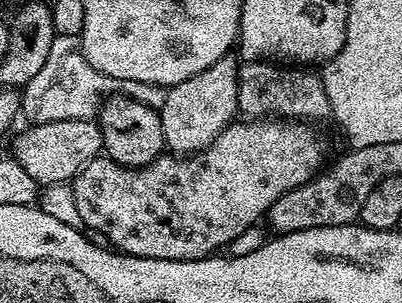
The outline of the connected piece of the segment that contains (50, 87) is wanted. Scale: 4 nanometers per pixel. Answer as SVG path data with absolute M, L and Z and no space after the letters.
M56 35L45 66L21 90L20 113L23 118L27 118L29 124L33 125L61 122L62 119L91 120L104 104L106 96L113 94L117 87L124 95L157 111L166 103L169 90L167 86L138 83L134 80L121 81L118 85L112 77L104 76L96 68L91 67L81 51L79 37Z

